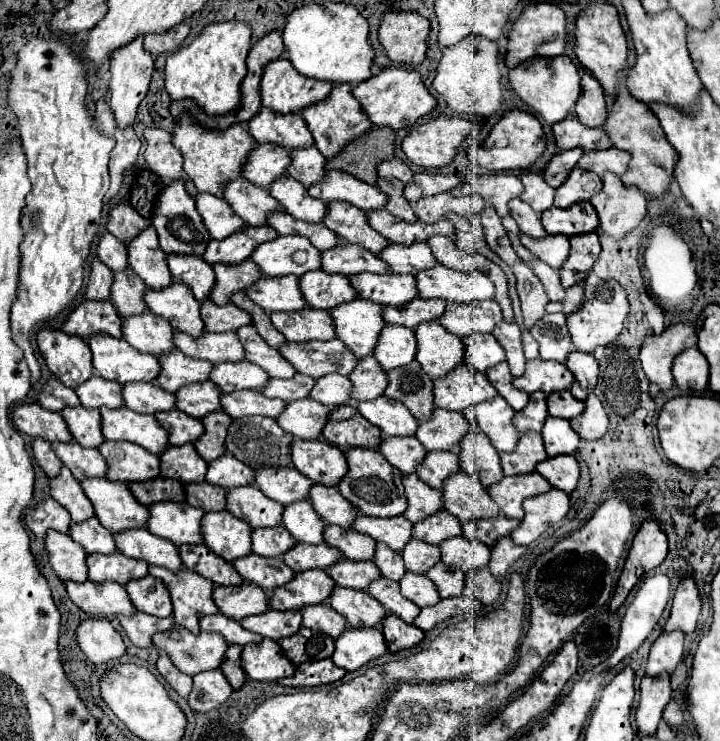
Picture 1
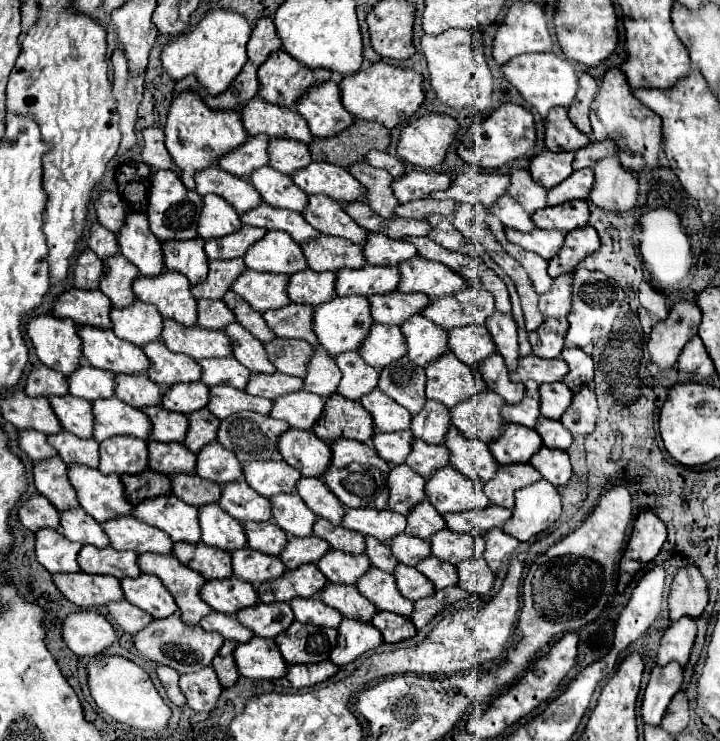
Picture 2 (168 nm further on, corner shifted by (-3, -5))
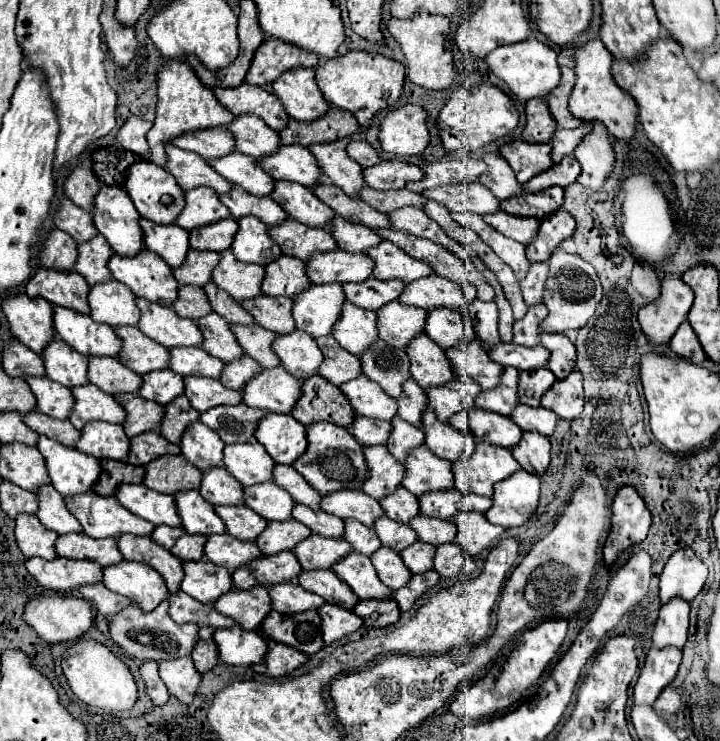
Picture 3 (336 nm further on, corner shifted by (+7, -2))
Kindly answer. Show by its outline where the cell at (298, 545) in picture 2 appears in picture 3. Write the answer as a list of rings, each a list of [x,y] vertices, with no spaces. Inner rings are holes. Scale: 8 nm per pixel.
[[[296,519],[286,523],[272,521],[268,523],[268,529],[256,539],[256,545],[264,555],[276,555],[282,551],[294,551],[294,547],[310,535],[312,531],[306,525],[300,525]]]

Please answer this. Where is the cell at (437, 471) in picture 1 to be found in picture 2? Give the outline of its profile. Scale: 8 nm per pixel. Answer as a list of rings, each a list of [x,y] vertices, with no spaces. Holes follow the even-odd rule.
[[[414,438],[412,452],[406,458],[406,464],[414,472],[418,472],[420,476],[428,478],[434,470],[448,464],[448,456],[450,456],[450,452],[448,452],[448,448],[444,444],[426,444],[424,440]]]

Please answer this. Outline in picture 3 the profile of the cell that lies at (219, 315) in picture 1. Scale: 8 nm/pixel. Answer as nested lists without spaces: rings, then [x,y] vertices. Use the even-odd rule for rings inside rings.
[[[194,285],[180,287],[178,289],[178,299],[176,299],[176,303],[172,307],[180,317],[194,319],[194,321],[212,313],[212,305],[210,305],[204,289],[194,287]]]

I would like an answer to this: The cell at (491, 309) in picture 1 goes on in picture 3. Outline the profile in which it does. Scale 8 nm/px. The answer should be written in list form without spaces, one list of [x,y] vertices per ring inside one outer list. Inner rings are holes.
[[[424,277],[418,281],[412,281],[404,287],[404,293],[398,297],[402,305],[412,305],[420,307],[424,311],[432,309],[452,309],[452,311],[462,311],[464,305],[468,305],[468,299],[458,283],[452,283],[444,277]]]

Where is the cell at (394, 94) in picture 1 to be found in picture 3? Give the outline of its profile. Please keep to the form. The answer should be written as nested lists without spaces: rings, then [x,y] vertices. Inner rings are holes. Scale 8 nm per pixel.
[[[348,51],[342,57],[320,63],[316,67],[316,83],[322,89],[326,101],[330,101],[334,107],[354,113],[358,123],[368,129],[372,117],[378,111],[392,107],[402,95],[404,65],[378,53],[374,57],[366,51]]]

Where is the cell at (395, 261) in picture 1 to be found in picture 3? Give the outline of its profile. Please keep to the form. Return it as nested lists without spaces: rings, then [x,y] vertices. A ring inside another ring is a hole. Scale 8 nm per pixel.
[[[340,215],[332,219],[332,237],[336,237],[336,243],[342,251],[348,253],[366,253],[370,247],[376,247],[382,237],[372,231],[370,227],[356,225],[350,221],[344,221]]]

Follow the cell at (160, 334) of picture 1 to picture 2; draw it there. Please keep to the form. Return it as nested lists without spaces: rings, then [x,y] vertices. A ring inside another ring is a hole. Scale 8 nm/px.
[[[134,300],[126,308],[110,308],[112,332],[136,346],[144,346],[160,338],[162,316],[160,312],[142,300]]]

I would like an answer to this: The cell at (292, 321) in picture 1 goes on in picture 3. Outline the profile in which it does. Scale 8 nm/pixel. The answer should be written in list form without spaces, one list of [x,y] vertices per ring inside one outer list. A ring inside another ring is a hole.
[[[262,295],[260,299],[256,297],[256,299],[244,301],[242,307],[264,329],[274,331],[276,335],[286,335],[286,333],[292,333],[296,329],[294,317],[292,317],[292,303],[294,303],[294,299],[288,299],[288,297]],[[274,325],[288,325],[288,327],[274,327]]]

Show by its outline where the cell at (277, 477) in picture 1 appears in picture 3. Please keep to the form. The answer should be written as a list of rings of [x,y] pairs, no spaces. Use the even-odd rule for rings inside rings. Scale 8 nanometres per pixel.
[[[240,443],[224,447],[224,467],[248,487],[272,481],[276,463],[260,443]]]

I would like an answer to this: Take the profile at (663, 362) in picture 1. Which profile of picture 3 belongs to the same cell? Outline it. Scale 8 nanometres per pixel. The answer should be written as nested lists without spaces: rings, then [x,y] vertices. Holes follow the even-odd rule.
[[[666,275],[660,297],[638,311],[638,323],[648,341],[654,345],[666,345],[678,325],[686,319],[692,301],[692,289],[688,289],[678,275]]]

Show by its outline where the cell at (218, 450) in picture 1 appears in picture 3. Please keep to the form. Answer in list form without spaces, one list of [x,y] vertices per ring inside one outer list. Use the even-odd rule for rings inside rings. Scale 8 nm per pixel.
[[[184,395],[176,397],[164,409],[166,409],[166,415],[164,415],[164,421],[162,421],[162,435],[168,441],[178,445],[180,439],[182,439],[182,433],[188,429],[188,425],[192,425],[192,421],[200,419],[200,413],[190,407],[190,403]]]

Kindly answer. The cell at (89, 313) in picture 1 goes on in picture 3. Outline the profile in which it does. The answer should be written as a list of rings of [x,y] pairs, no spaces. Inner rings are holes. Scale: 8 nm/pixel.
[[[40,269],[26,285],[26,293],[30,299],[42,297],[52,305],[66,307],[82,315],[90,315],[90,307],[86,299],[88,291],[90,285],[76,271],[54,273],[52,269]]]

